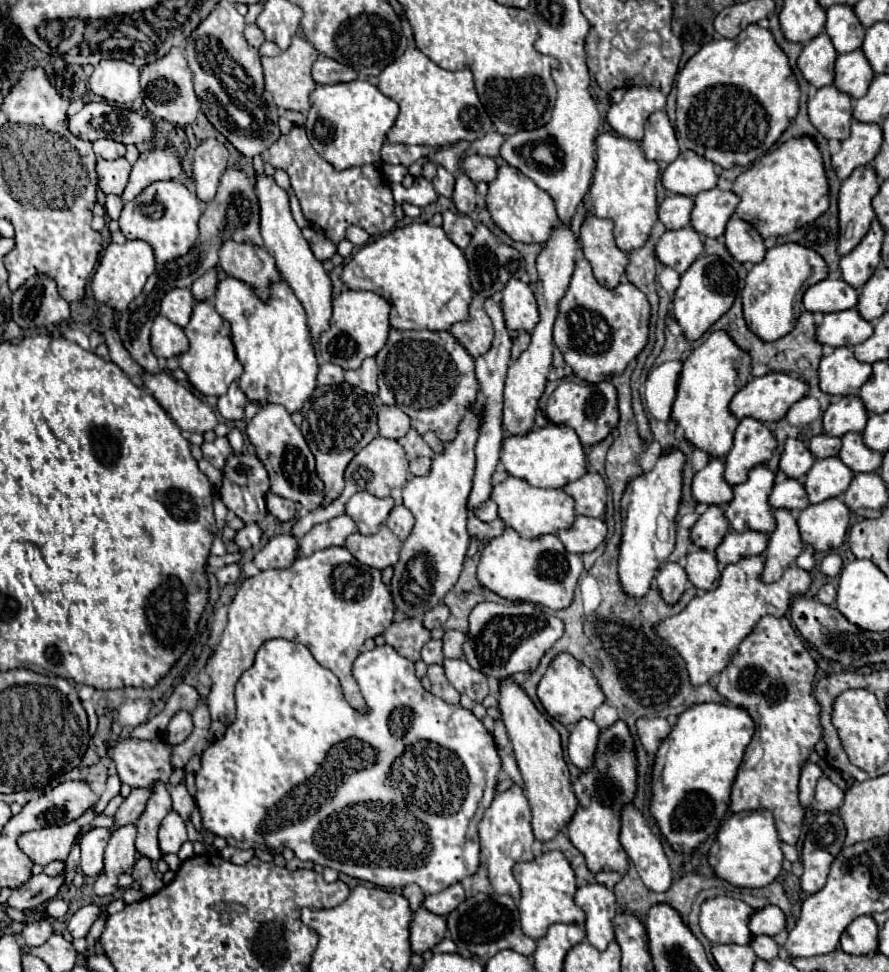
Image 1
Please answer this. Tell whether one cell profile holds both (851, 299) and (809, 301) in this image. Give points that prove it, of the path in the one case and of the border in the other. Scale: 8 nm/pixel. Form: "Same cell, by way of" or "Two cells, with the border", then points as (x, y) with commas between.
Same cell, by way of (842, 301)

